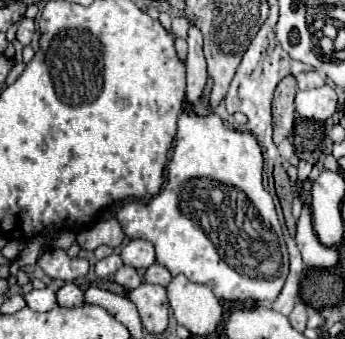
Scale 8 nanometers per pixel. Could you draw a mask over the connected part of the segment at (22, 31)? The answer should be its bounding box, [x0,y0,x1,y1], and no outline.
[16,18,34,46]

